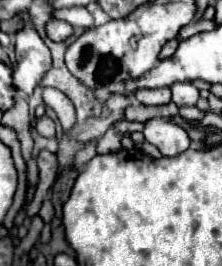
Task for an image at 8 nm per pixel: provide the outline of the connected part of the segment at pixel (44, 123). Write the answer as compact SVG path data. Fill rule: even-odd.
M43 115L37 123L35 123L37 131L43 135L43 137L55 137L55 123L49 115Z

